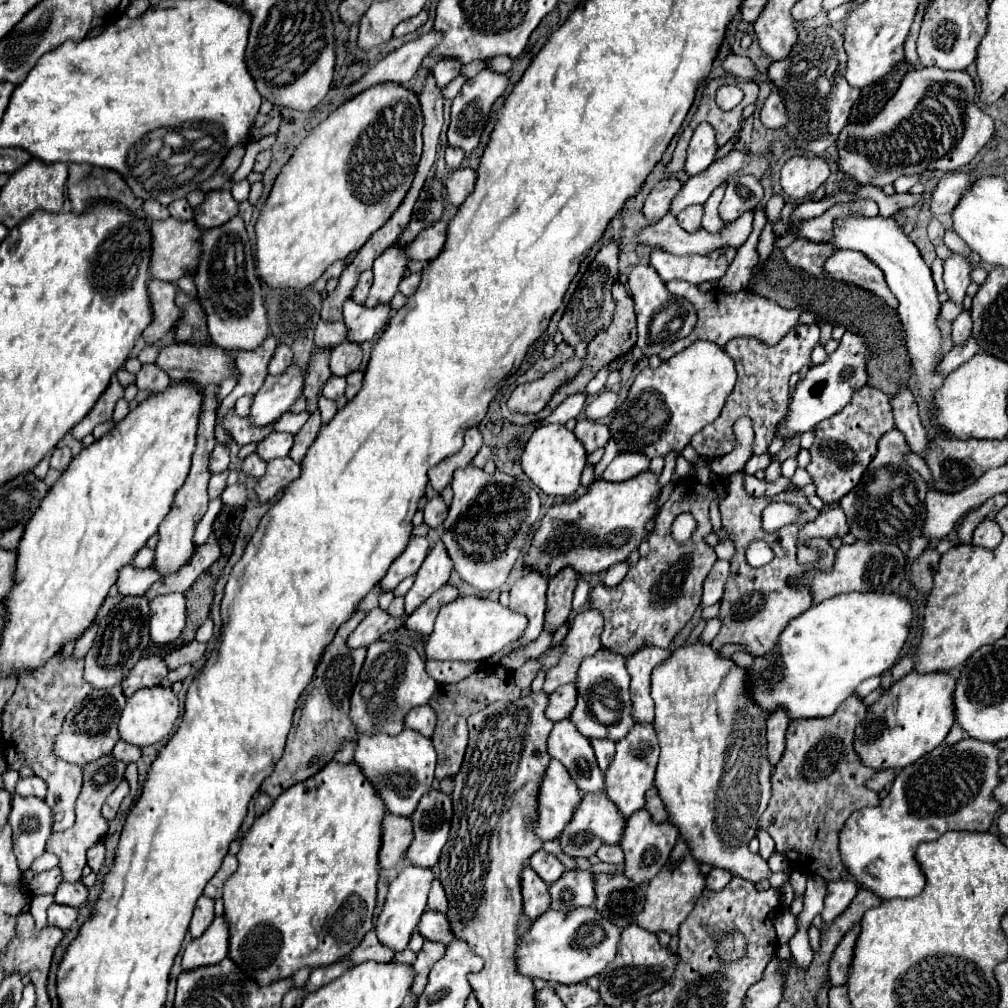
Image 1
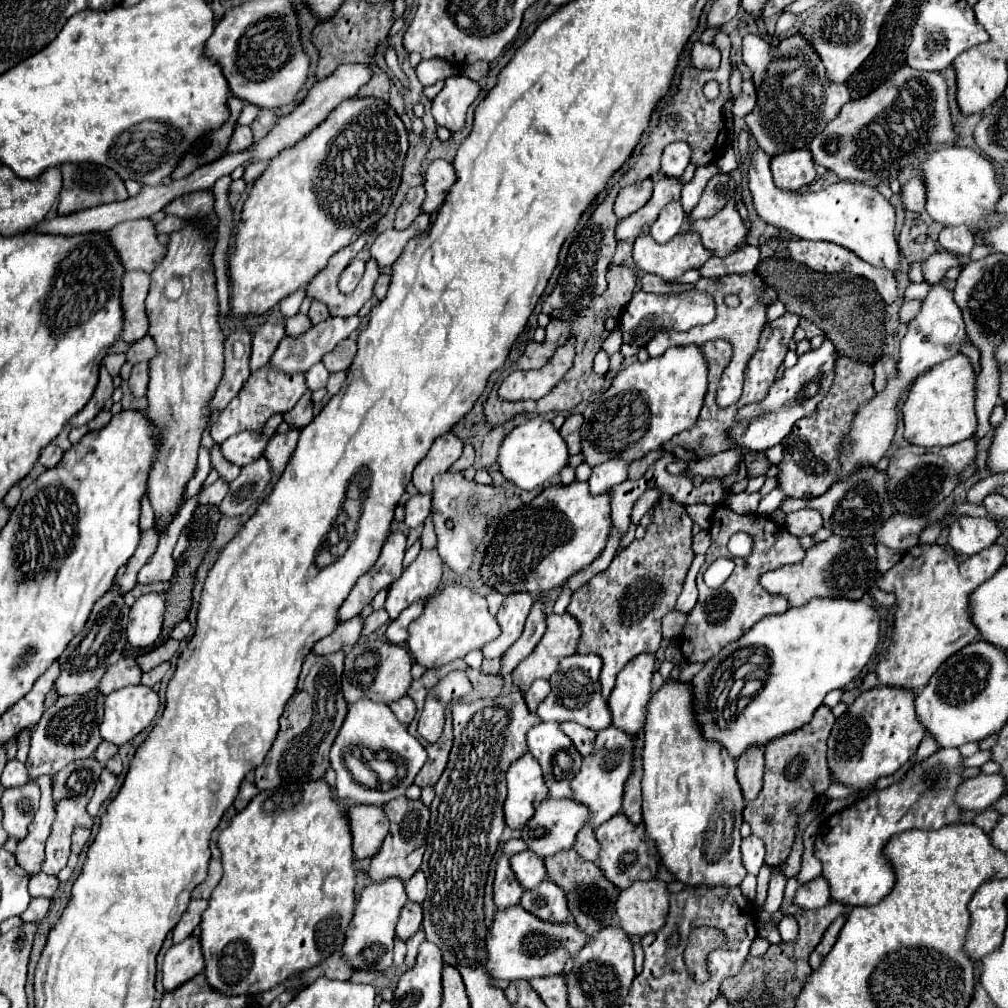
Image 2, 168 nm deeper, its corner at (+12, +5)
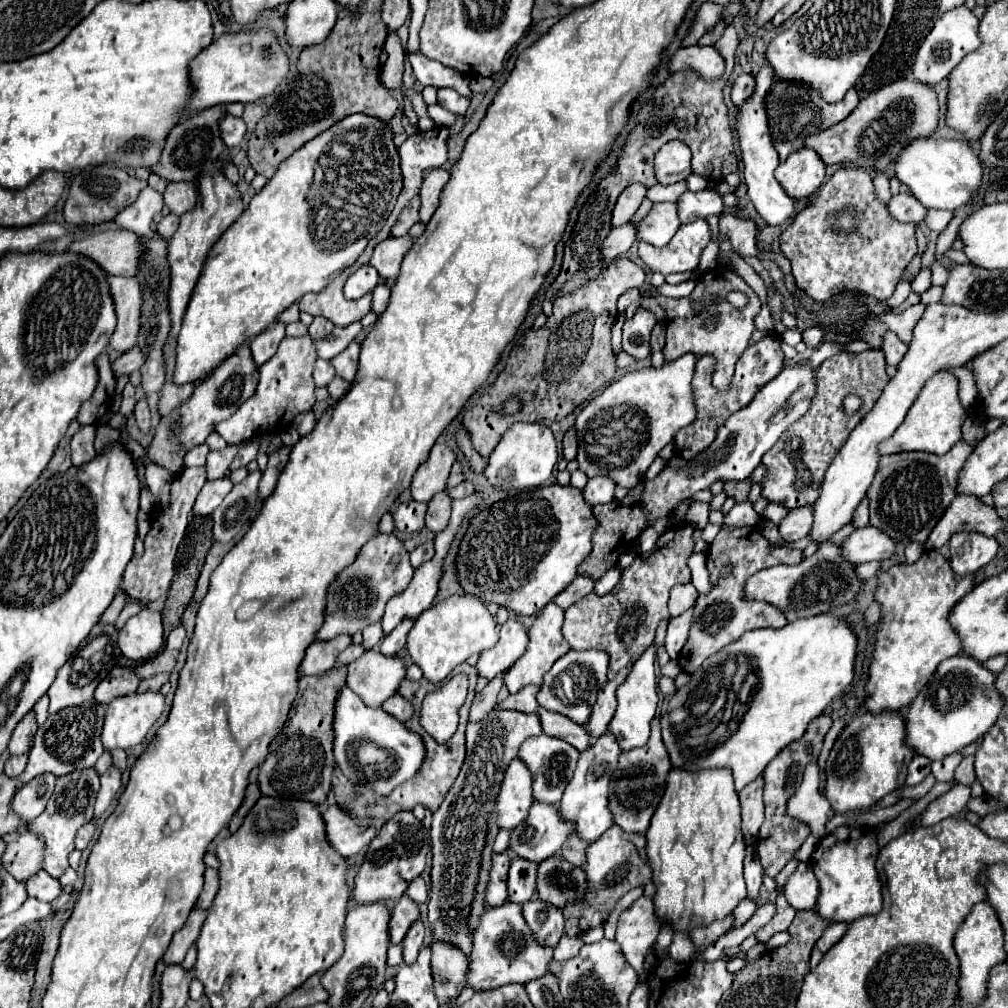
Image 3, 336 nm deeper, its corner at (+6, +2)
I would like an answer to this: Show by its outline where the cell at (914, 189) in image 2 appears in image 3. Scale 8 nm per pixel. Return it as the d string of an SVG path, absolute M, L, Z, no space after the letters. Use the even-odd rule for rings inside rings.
M898 194L898 196L892 196L890 198L888 212L898 222L914 222L914 224L920 224L924 220L926 208L912 194Z

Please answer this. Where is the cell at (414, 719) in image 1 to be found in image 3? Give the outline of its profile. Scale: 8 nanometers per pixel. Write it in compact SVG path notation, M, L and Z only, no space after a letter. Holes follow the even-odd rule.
M400 694L390 696L390 698L382 704L382 710L386 710L390 716L398 718L400 722L410 720L410 716L412 716L412 712L414 712L414 710L412 710L412 704L406 702L406 698L402 698Z

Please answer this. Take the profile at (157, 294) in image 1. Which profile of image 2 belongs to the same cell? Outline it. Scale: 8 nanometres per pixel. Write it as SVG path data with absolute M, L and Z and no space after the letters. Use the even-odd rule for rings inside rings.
M126 271L122 279L122 307L124 307L124 329L122 339L134 343L148 333L148 311L144 299L148 295L150 275L144 271Z

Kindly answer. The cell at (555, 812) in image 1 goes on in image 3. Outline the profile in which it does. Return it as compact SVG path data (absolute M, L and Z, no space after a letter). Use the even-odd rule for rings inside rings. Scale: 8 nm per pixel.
M514 758L504 774L504 780L500 784L498 796L496 796L496 822L504 830L512 830L526 818L534 798L532 798L532 778L530 770Z

